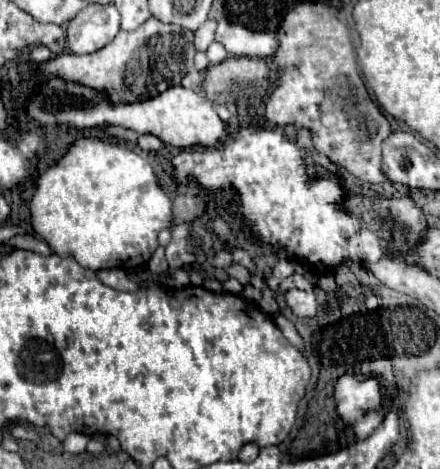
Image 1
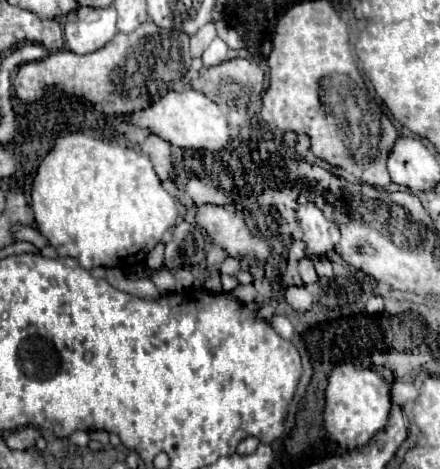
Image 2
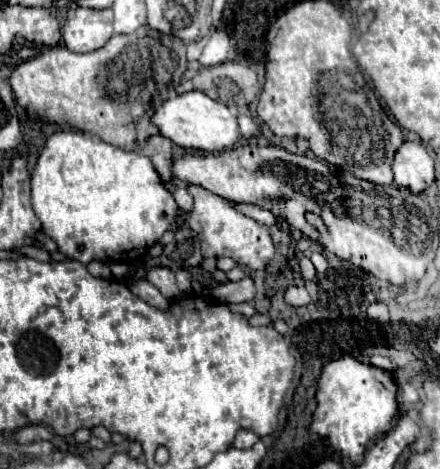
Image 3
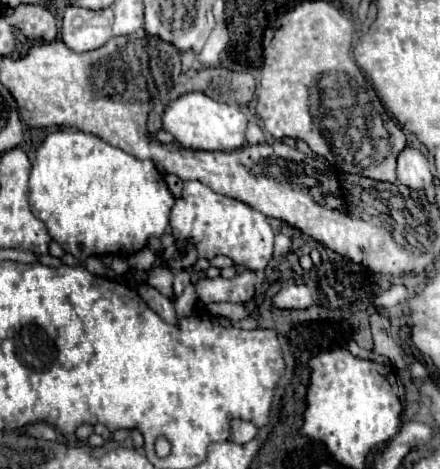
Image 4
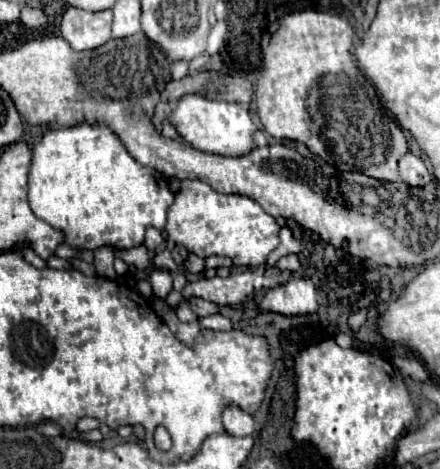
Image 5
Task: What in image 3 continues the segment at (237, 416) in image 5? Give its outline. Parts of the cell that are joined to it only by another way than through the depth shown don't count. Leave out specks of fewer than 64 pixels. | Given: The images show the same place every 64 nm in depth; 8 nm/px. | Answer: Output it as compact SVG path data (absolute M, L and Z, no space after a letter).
M244 430L244 432L238 432L236 434L236 440L234 440L234 448L240 448L240 450L248 450L252 448L260 438L252 432L252 430Z

